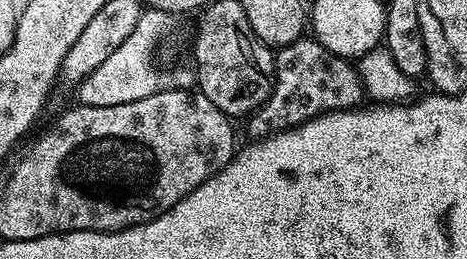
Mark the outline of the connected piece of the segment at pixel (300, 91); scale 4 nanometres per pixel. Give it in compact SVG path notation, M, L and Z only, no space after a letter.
M313 37L294 39L287 47L277 48L274 56L274 85L266 102L253 112L254 124L249 138L261 141L277 131L288 131L330 111L349 111L363 101L362 85L356 85L357 66L351 60L334 55Z

